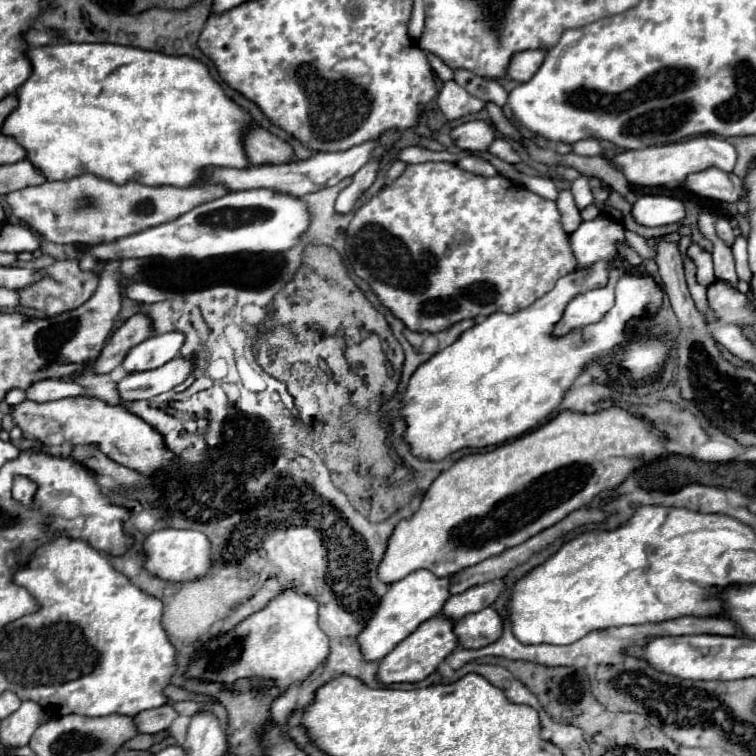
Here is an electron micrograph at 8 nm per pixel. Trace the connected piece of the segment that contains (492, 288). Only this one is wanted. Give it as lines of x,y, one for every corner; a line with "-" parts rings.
424,162
424,164
408,164
404,174
396,178
392,184
384,186
374,198
370,198
366,204
362,204
350,226
348,226
348,236
346,236
346,258
354,270
356,276
366,280
378,300
398,318
404,322
404,326
412,332
442,332
454,326
460,320
466,318
480,318
480,316
490,316
494,312
518,312
526,306
530,306
534,300
550,292
556,284
558,278
570,274
576,270
574,256
570,252
570,242
568,234
562,230
560,224
560,212
556,208
556,202
546,200
522,186
512,184
504,176
494,176
494,178
484,178
476,176
472,172
466,172
458,168
452,162

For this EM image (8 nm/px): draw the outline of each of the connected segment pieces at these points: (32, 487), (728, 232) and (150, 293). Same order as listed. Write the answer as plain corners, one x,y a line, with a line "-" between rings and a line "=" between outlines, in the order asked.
16,476
14,478
14,486
12,486
12,498
16,502
20,502
26,508
34,508
34,496
36,496
36,482
32,482
26,476
=
716,220
716,234
728,244
728,246
732,246
732,242
734,242
734,230
732,230
732,226
730,226
730,222
728,220
=
144,282
126,284
126,286
124,286
124,294
126,294
130,300
136,300
136,302
160,302
162,298
166,298
162,290
150,286
150,284
144,284

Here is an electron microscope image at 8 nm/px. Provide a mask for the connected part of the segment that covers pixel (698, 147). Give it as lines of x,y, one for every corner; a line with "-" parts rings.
694,136
686,138
682,142
662,144
662,146
648,146
642,150
624,150
612,156
612,164
626,176
626,180
632,186
666,186
666,188
678,188
684,186
688,176
718,168
722,172
732,172
736,164
736,150
732,144
728,144
724,138
716,136

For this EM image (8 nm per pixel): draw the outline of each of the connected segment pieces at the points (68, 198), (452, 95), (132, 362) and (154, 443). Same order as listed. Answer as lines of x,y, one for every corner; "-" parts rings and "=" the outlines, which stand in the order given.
84,174
72,180
54,180
38,186
26,186
6,196
12,214
28,224
38,236
56,244
90,246
98,242
110,242
124,238
146,228
154,228
176,220
206,200
214,200
226,194
224,188
210,186
144,186
138,182
126,182
122,186
=
448,80
442,84
442,90
436,98
436,104
438,104
438,108
446,120
458,120
466,114
472,114
472,112
478,112
484,108
482,100
468,94
454,80
=
180,332
154,334
126,354
122,368
126,372
144,372
144,370
160,368
178,356
182,342
184,336
=
90,396
62,398
46,404
24,400
10,408
10,416
28,440
42,442
44,446
92,444
110,460
142,474
150,474
172,460
170,452
166,452
166,446
162,444
162,436
158,436
152,426
148,426
144,420
138,420
138,416
126,412
122,406
108,406
102,400
94,400

